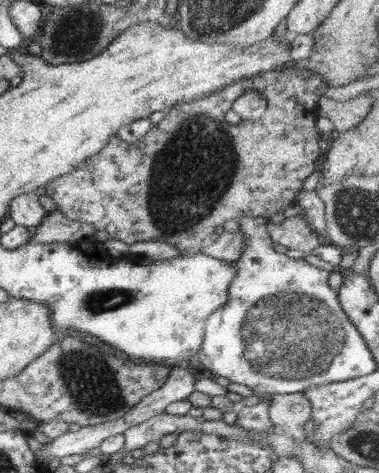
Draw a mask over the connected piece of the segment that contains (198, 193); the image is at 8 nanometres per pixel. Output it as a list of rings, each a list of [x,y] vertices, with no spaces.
[[[284,68],[279,71],[262,72],[260,75],[252,78],[240,80],[240,84],[242,84],[245,93],[250,91],[250,89],[254,89],[254,91],[262,93],[262,97],[266,99],[268,108],[265,109],[262,115],[266,128],[230,128],[230,123],[224,120],[226,112],[232,108],[232,103],[230,105],[230,86],[214,90],[208,96],[203,96],[187,103],[175,104],[167,109],[167,115],[164,119],[154,123],[152,130],[148,131],[142,139],[138,139],[138,143],[124,142],[124,140],[114,136],[108,140],[106,146],[104,146],[99,154],[96,154],[95,158],[85,159],[74,171],[46,183],[44,186],[45,195],[50,196],[56,202],[55,211],[64,214],[65,218],[70,220],[91,224],[96,230],[108,232],[110,239],[121,240],[129,245],[134,244],[134,242],[148,242],[149,240],[167,242],[175,245],[180,250],[180,256],[182,257],[188,257],[201,252],[205,244],[210,241],[208,236],[215,231],[221,232],[225,221],[239,221],[244,216],[270,220],[276,213],[284,212],[284,209],[294,204],[296,193],[304,186],[304,180],[316,170],[316,160],[324,152],[318,145],[321,134],[316,127],[318,118],[316,107],[317,101],[324,95],[324,88],[328,86],[328,83],[324,82],[322,76],[309,72],[304,68],[291,68],[291,70],[290,68]]]

